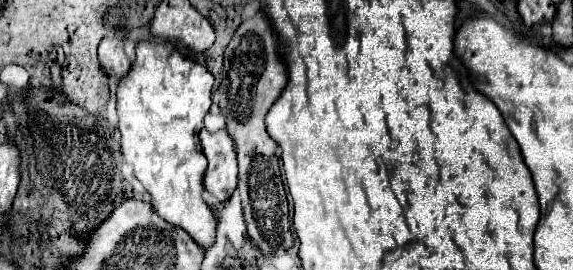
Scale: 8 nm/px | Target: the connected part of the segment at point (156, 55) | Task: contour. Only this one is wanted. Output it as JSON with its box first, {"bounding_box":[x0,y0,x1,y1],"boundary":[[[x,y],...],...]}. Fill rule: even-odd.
{"bounding_box":[99,29,217,251],"boundary":[[[117,29],[109,37],[105,37],[99,45],[99,67],[101,71],[111,77],[117,85],[117,113],[119,113],[119,131],[121,131],[121,151],[127,163],[131,163],[135,177],[143,183],[145,191],[151,195],[151,207],[157,211],[167,223],[185,229],[195,243],[205,251],[215,245],[215,231],[217,231],[217,219],[215,211],[205,203],[203,199],[203,179],[207,169],[207,159],[203,155],[201,143],[199,143],[199,131],[203,129],[203,117],[207,115],[211,107],[211,87],[213,87],[213,75],[185,59],[171,43],[147,43],[141,41],[137,45],[137,59],[131,67],[131,61],[127,59],[123,51],[125,39],[123,31]]]}

